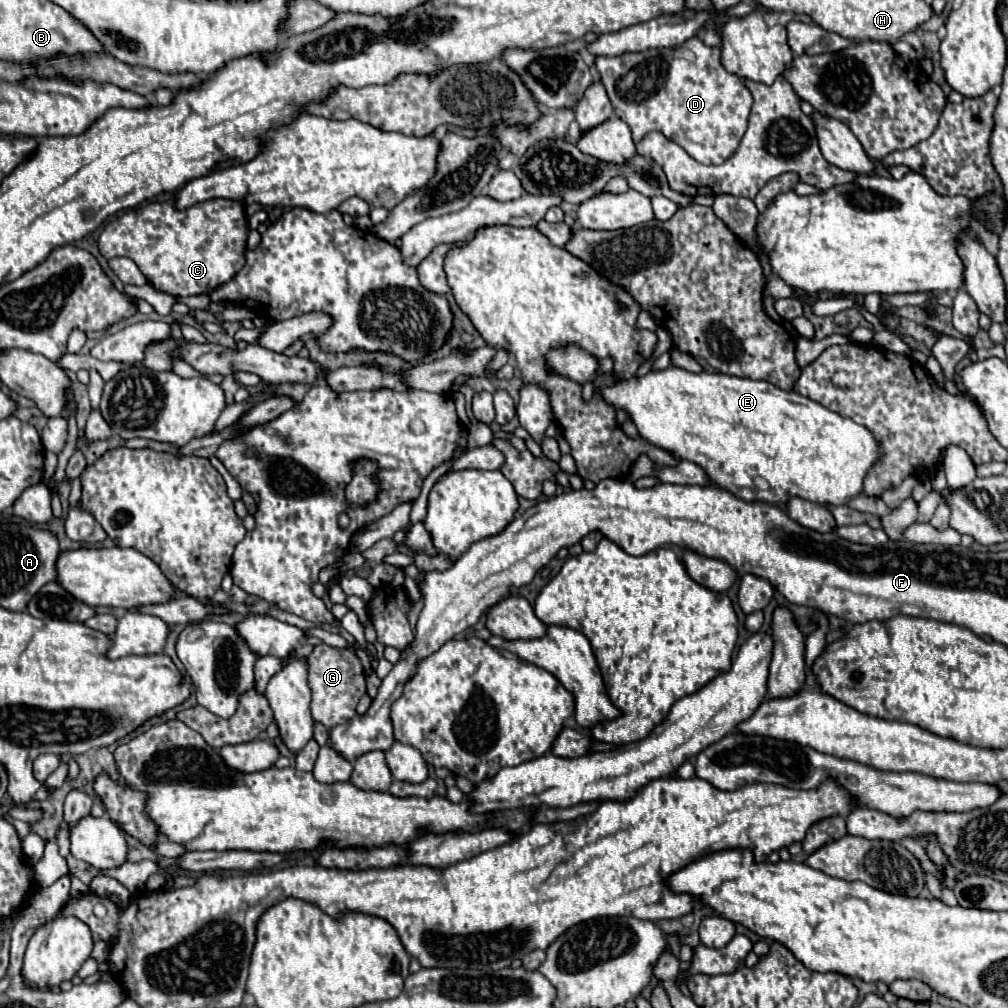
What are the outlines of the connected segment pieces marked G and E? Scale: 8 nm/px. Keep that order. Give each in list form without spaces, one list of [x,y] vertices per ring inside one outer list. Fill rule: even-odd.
[[[326,643],[316,645],[308,657],[308,685],[312,689],[312,717],[326,729],[350,721],[356,715],[358,701],[366,695],[366,679],[360,659],[350,649],[336,649]]]
[[[576,345],[552,349],[546,359],[552,371],[578,383],[594,379],[608,403],[612,403],[616,409],[628,411],[638,427],[638,433],[646,441],[674,453],[678,459],[682,457],[700,465],[716,485],[734,493],[736,497],[742,497],[744,501],[762,501],[784,507],[792,497],[800,497],[822,507],[848,505],[850,499],[862,495],[866,473],[882,459],[880,445],[870,429],[802,397],[800,393],[784,391],[768,381],[740,379],[734,375],[708,371],[696,375],[670,365],[664,371],[650,371],[644,377],[632,377],[630,381],[614,383],[610,375],[594,377],[598,361]],[[756,477],[762,479],[762,489],[756,485]]]

